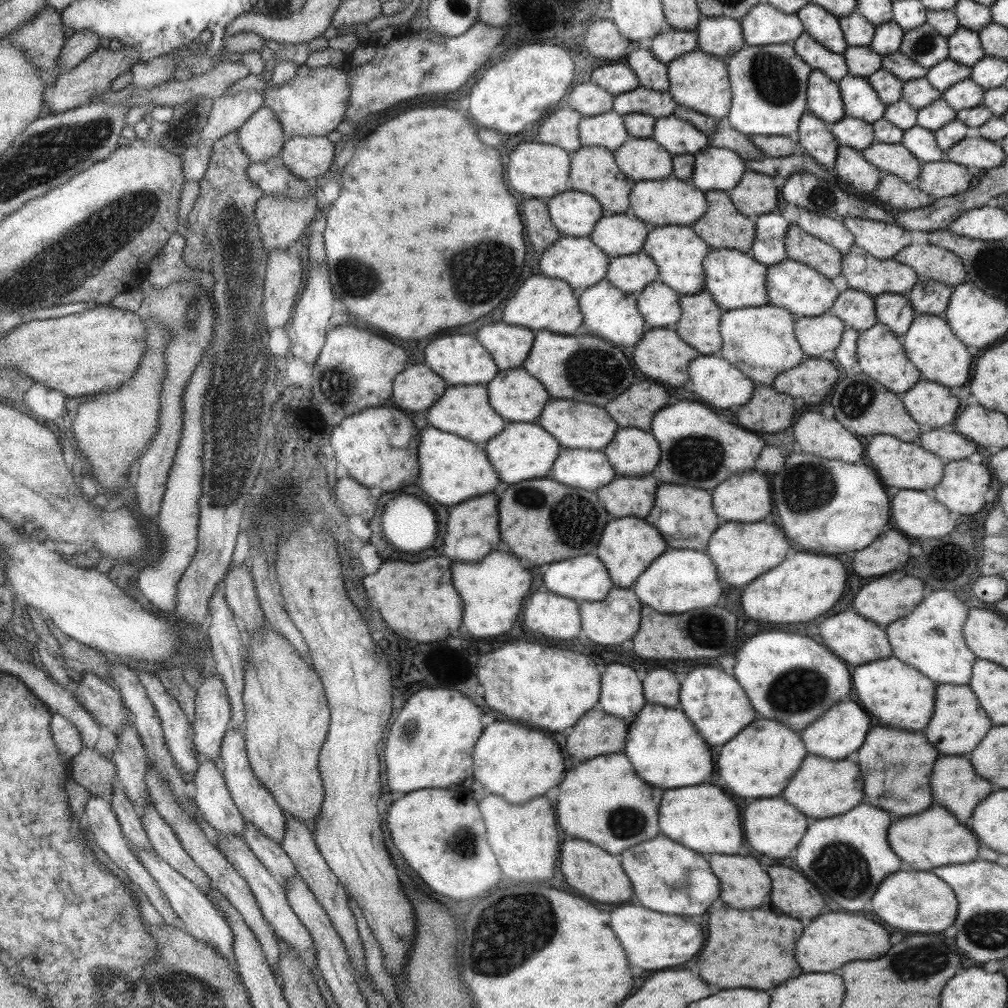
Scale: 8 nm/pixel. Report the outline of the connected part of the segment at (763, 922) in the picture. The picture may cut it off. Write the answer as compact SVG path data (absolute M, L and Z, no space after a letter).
M725 906L709 912L707 942L695 966L699 976L717 988L751 986L759 990L771 990L787 978L801 974L801 968L793 958L793 944L799 934L801 924L795 918L781 914L777 908L761 906L753 910L733 910Z

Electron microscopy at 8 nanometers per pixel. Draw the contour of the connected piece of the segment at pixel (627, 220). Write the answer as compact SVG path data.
M629 213L603 214L588 237L603 253L611 257L635 254L642 250L645 236L650 234L652 225Z

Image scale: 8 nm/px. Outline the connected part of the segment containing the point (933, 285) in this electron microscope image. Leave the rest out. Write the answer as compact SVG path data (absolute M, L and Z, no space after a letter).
M918 277L907 292L909 303L915 314L942 315L949 302L953 287L933 279Z

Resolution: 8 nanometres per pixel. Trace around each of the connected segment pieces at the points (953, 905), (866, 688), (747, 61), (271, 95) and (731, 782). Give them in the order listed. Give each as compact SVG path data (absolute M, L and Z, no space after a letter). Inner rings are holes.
M897 870L889 874L871 898L873 912L889 926L909 932L941 932L953 924L957 914L957 900L951 888L931 872Z
M897 658L867 662L863 666L853 668L851 684L855 688L861 706L887 726L905 730L923 730L933 714L935 684L929 682L929 678L925 678L911 666L899 662Z
M792 43L744 44L726 61L732 95L727 120L735 131L748 137L753 134L785 137L798 131L800 116L807 112L806 84L812 68L797 56Z
M301 64L297 66L295 76L289 82L283 82L279 86L262 83L263 105L274 113L285 138L327 137L344 120L349 97L347 73L349 73L349 67L345 64L339 67L319 66L315 68Z
M761 718L753 720L737 734L737 738L731 738L721 746L721 752L717 756L717 772L719 778L723 778L723 782L727 784L725 788L729 788L735 796L767 798L781 794L803 758L805 748L799 740L799 734L779 722Z

